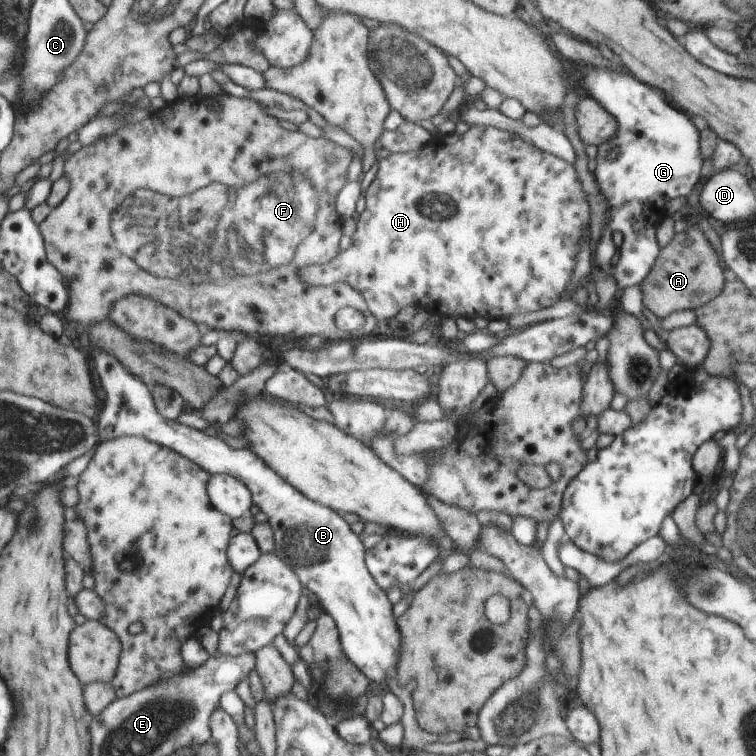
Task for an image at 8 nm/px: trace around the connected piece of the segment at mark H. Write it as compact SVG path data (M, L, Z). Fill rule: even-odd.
M473 125L457 136L451 133L445 137L437 137L413 152L388 153L383 155L377 164L376 174L365 190L365 208L359 213L355 231L350 236L351 247L340 250L335 259L320 265L305 266L300 273L300 279L309 286L325 286L340 284L351 285L357 293L364 297L369 312L378 321L393 318L401 308L413 305L441 317L474 316L485 319L505 319L519 313L528 313L552 307L559 300L559 294L569 282L569 276L574 274L576 256L580 252L581 243L589 226L589 205L581 183L575 175L575 169L568 161L553 156L535 148L531 142L521 140L513 132L505 132L493 126Z

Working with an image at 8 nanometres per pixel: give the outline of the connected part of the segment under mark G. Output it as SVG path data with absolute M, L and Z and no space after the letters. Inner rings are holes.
M585 68L573 72L573 82L579 84L579 90L584 96L599 101L619 124L613 139L596 146L597 164L592 173L599 192L609 204L609 216L599 242L595 244L593 262L601 272L615 279L613 282L616 288L625 290L639 284L647 276L653 260L657 258L657 252L660 252L653 230L667 216L667 201L687 196L699 178L699 136L691 120L679 110L671 108L663 100L663 94L659 98L657 90L651 90L648 85L637 82L625 72ZM612 149L617 151L617 156L608 160L607 154ZM613 232L621 232L622 236L615 266L611 266L615 252L611 242Z

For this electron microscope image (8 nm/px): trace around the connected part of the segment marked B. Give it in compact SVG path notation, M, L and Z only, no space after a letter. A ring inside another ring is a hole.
M92 345L85 346L87 353L93 359L93 368L96 378L99 379L100 391L102 391L103 412L99 416L98 428L100 440L108 441L124 436L138 436L156 442L164 447L169 447L175 452L181 453L195 464L201 465L205 472L211 476L217 474L227 474L242 481L252 491L253 504L267 516L266 523L271 527L275 546L273 553L275 556L288 561L289 565L300 577L301 584L317 598L320 608L324 613L329 614L335 621L336 628L339 630L340 646L343 652L355 667L364 673L365 678L371 682L381 682L387 678L387 670L395 666L397 658L397 648L399 648L399 634L395 628L395 622L391 618L391 604L387 602L385 594L381 592L380 586L373 580L364 561L364 548L361 538L353 533L349 525L337 513L317 501L312 501L293 488L284 478L277 476L253 452L246 448L229 448L223 440L216 436L207 436L201 430L189 428L185 424L179 424L178 420L167 420L157 410L156 400L153 398L152 389L145 381L141 380L136 373L129 372L125 365L117 360L116 356L111 356L108 352L103 352Z

